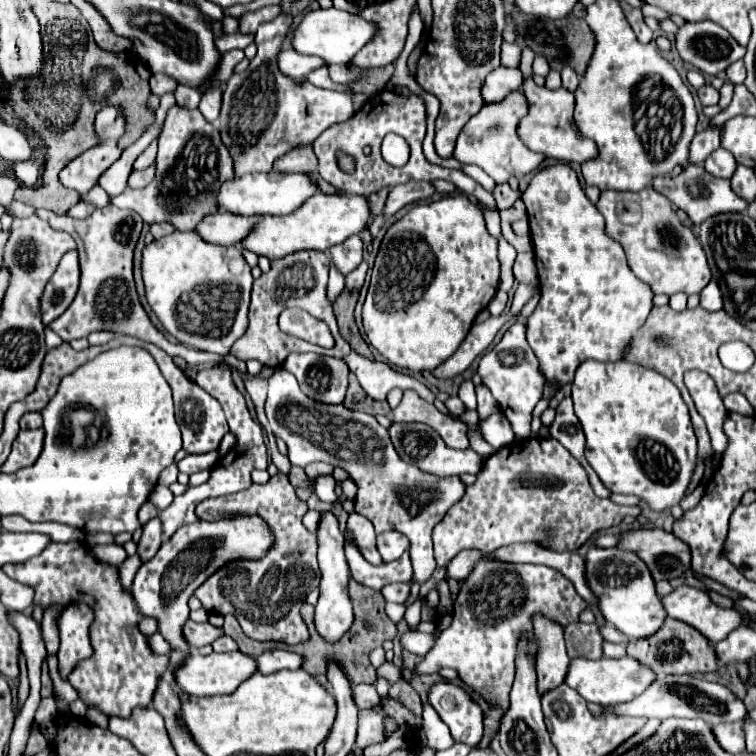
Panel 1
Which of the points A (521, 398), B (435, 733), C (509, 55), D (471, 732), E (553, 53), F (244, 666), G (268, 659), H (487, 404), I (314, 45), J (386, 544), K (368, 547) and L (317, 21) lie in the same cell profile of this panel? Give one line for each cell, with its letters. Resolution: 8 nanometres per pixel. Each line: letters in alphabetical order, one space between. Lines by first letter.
A
B
C
D
E
F
G
H
I L
J
K

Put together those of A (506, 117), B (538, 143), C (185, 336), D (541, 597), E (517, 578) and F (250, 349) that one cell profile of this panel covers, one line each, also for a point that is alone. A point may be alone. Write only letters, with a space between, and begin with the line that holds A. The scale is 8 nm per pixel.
A
B
C
D E
F

